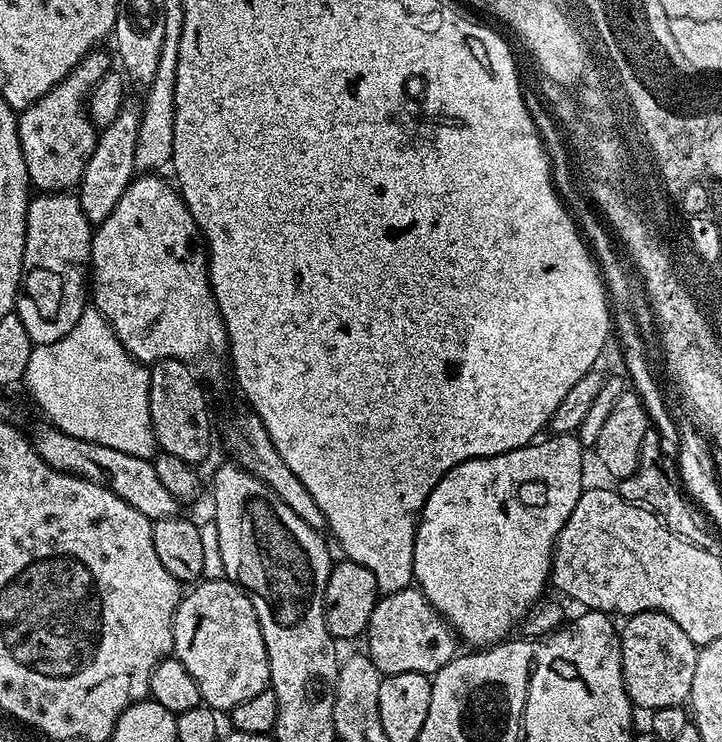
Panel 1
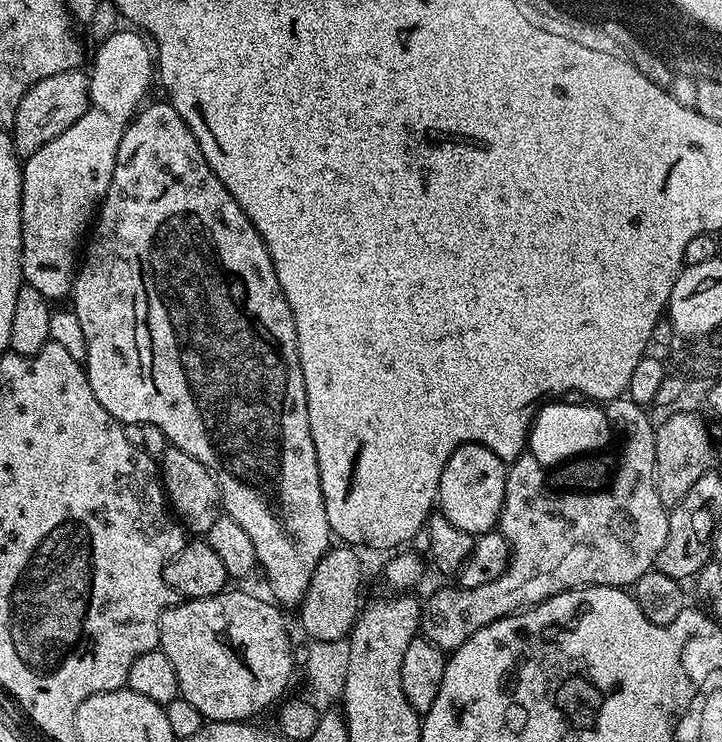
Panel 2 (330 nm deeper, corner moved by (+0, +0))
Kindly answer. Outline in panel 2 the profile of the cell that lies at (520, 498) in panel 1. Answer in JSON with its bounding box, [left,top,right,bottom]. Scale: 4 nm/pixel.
[439,444,507,537]

